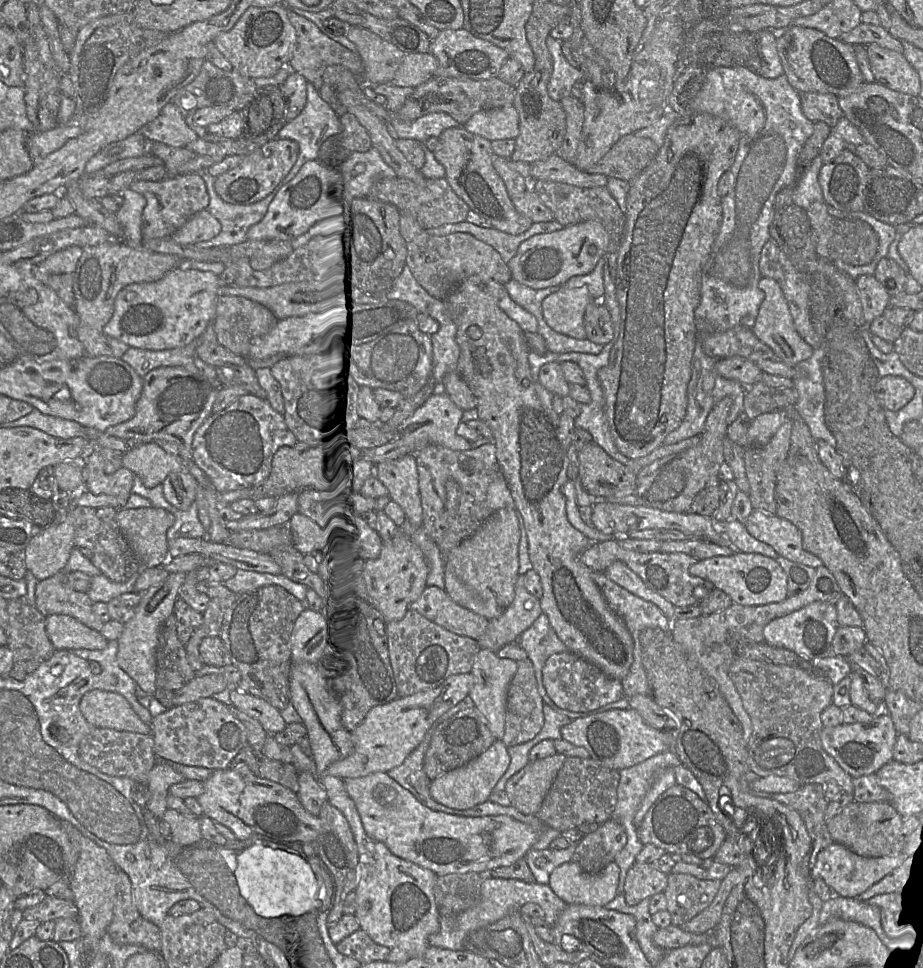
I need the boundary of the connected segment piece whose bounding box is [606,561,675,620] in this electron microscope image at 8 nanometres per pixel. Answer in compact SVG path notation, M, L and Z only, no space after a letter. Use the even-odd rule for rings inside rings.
M613 562L606 570L608 577L641 599L656 605L669 619L674 620L675 607L662 596L648 588L642 579L625 563Z

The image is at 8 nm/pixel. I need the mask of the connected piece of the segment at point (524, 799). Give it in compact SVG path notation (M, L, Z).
M555 753L529 762L506 783L511 805L524 815L536 815L566 756Z

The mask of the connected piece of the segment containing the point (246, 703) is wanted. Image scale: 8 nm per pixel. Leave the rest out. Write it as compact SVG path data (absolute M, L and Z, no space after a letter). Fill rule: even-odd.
M230 688L229 695L231 705L259 721L268 734L276 734L286 727L280 710L265 700L242 692L238 688Z

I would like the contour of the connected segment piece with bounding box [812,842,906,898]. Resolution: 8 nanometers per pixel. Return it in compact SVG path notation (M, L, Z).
M833 842L818 853L812 869L812 878L823 880L838 896L857 898L900 866L905 858L906 856L902 852L896 856L862 857L853 853L844 845Z

